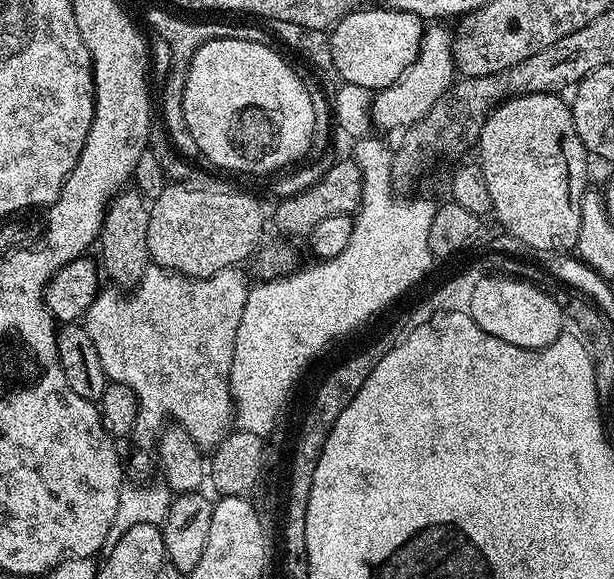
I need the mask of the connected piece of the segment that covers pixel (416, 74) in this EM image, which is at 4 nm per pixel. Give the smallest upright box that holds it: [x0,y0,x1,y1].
[370,23,456,130]

